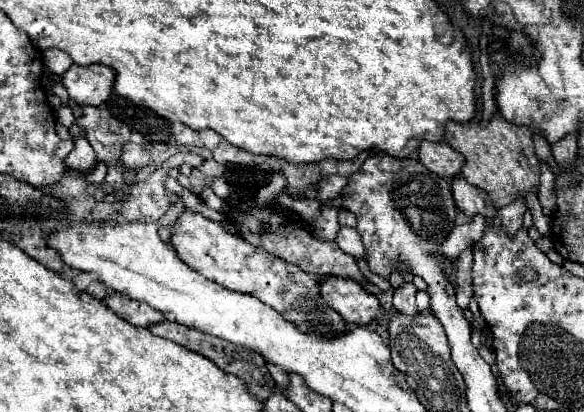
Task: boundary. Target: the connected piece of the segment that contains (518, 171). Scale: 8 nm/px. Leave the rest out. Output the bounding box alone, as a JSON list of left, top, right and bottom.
[445,113,539,209]

